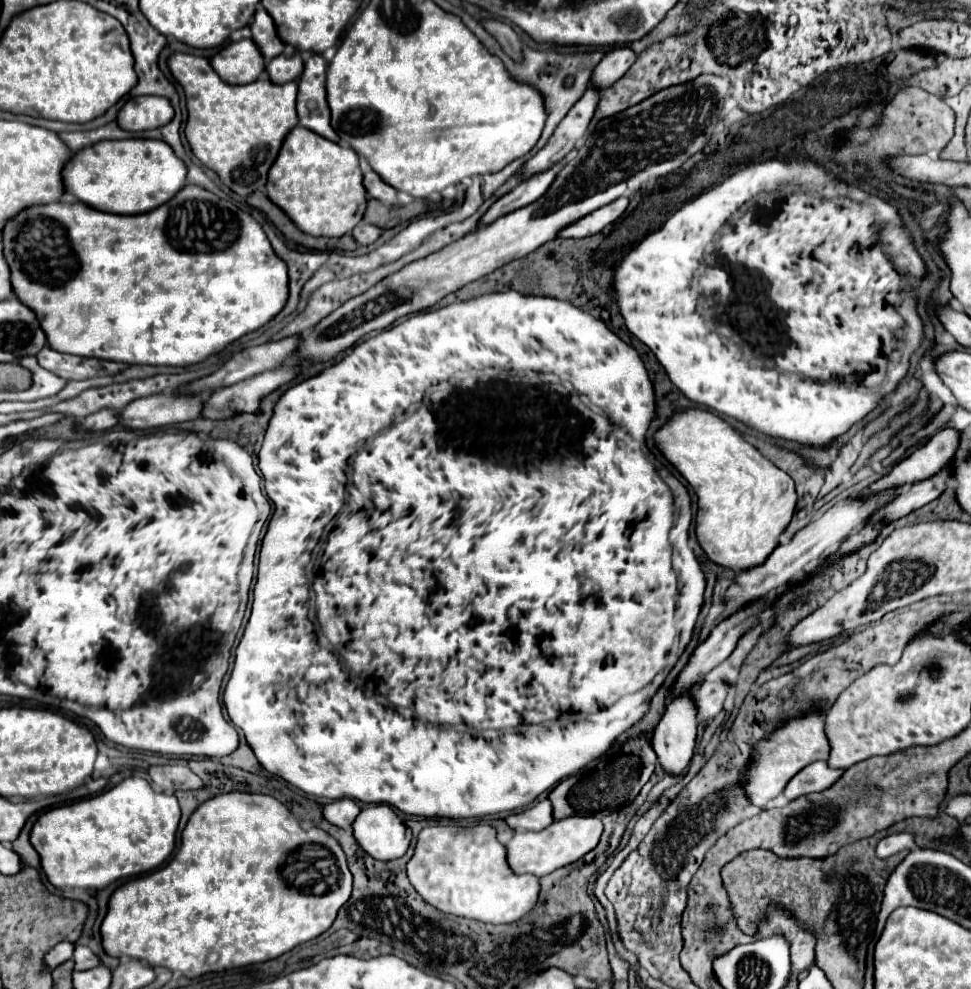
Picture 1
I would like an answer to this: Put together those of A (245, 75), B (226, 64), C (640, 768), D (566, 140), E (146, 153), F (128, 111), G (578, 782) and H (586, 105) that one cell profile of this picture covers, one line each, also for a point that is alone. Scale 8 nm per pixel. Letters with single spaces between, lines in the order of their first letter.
A B
C G
D H
E
F

